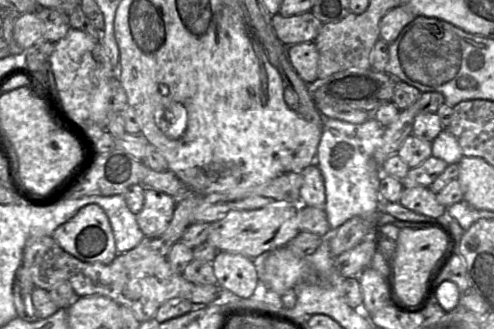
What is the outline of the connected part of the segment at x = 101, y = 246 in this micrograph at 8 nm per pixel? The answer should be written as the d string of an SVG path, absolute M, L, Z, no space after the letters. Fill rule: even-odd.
M97 204L81 208L75 216L60 225L52 237L65 252L86 263L109 264L118 255L109 219Z

